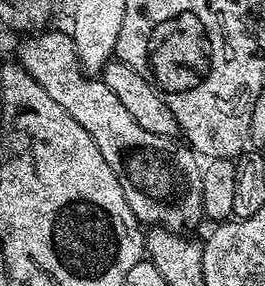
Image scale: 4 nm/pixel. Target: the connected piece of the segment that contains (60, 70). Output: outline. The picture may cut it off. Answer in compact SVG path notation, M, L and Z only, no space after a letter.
M66 30L46 33L31 33L19 47L17 62L97 141L101 157L109 164L109 169L117 173L121 181L121 193L129 201L129 209L139 218L140 224L148 228L163 227L166 231L191 233L199 222L204 222L201 205L201 181L203 167L194 151L186 142L176 140L169 135L149 133L141 129L131 114L117 101L117 96L103 83L102 78L92 77L79 63L75 42Z

